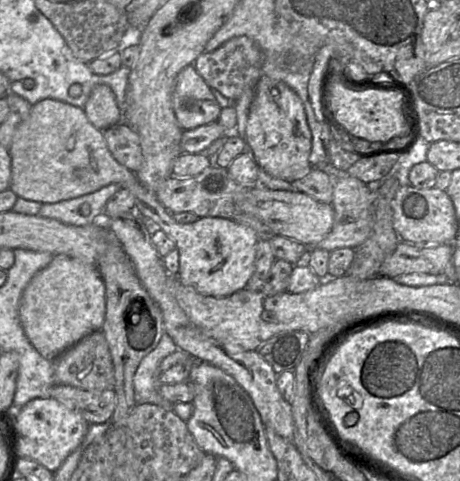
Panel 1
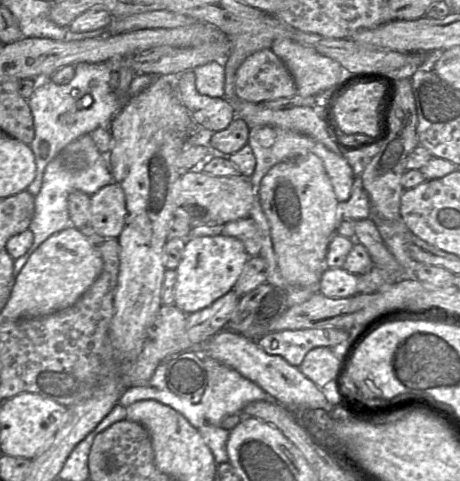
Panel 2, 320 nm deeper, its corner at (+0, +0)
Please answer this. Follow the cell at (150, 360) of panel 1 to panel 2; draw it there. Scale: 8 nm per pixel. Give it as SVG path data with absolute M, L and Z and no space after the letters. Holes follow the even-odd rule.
M203 354L207 374L207 386L198 403L173 393L166 383L166 362L160 363L155 369L149 383L142 386L127 387L119 398L118 404L124 407L140 400L153 399L166 404L181 413L194 426L213 453L217 465L229 462L226 444L231 430L221 427L223 419L229 415L240 413L246 405L254 401L272 401L272 396L259 385L244 377L234 368Z

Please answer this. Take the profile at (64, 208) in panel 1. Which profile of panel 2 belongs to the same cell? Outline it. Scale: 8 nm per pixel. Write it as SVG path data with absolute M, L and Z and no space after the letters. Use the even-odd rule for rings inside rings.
M84 134L69 143L63 151L84 152L87 159L87 168L74 169L63 165L61 155L56 156L46 167L43 183L39 194L35 197L34 215L28 227L33 232L34 240L28 251L20 258L14 260L13 278L20 273L32 253L51 235L71 226L68 211L68 196L75 190L80 190L89 196L95 194L102 187L115 183L114 176L108 163L107 155L99 152L90 134Z

